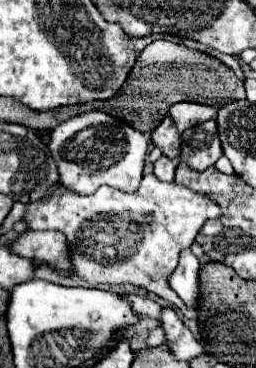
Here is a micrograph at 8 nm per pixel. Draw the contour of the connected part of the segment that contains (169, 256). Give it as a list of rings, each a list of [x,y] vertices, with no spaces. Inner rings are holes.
[[[153,174],[143,176],[141,186],[135,194],[125,194],[117,188],[101,186],[97,188],[95,194],[81,196],[77,192],[69,192],[69,188],[65,188],[63,184],[57,184],[57,188],[53,190],[49,198],[27,204],[27,210],[23,214],[23,222],[33,230],[59,230],[65,234],[67,248],[69,248],[69,260],[73,264],[73,274],[77,274],[79,278],[91,284],[131,284],[137,288],[145,288],[147,292],[157,294],[165,302],[177,306],[187,318],[193,318],[197,310],[187,308],[183,300],[179,300],[179,296],[171,290],[167,278],[177,266],[179,252],[193,244],[197,232],[207,220],[217,220],[217,218],[219,218],[219,206],[211,202],[207,196],[197,194],[175,182],[161,182]],[[149,214],[153,216],[153,220],[147,220]],[[85,238],[87,238],[87,260],[77,260],[77,242]]]

